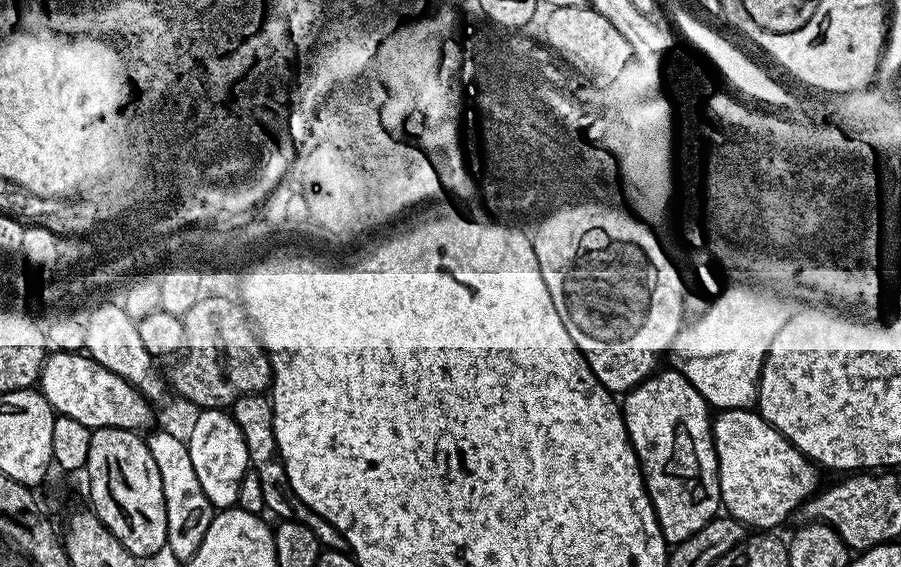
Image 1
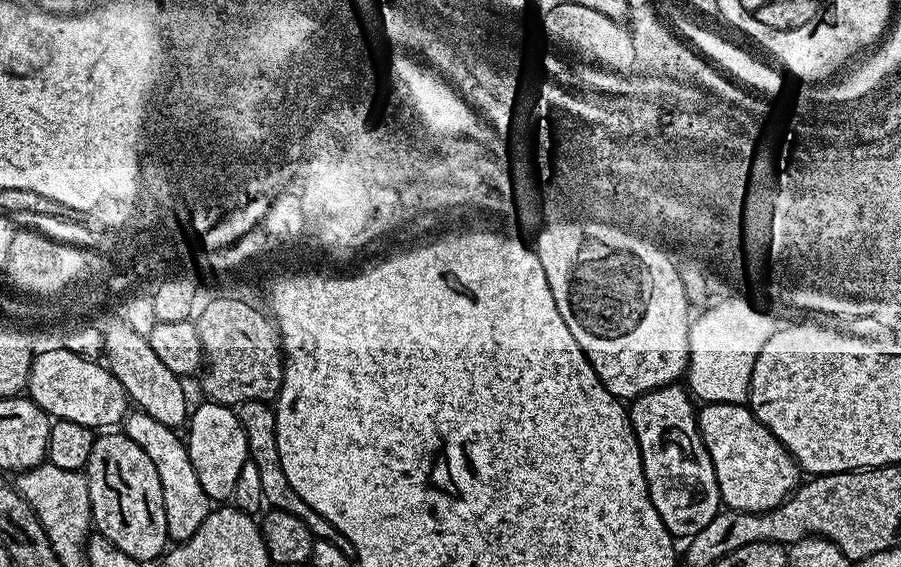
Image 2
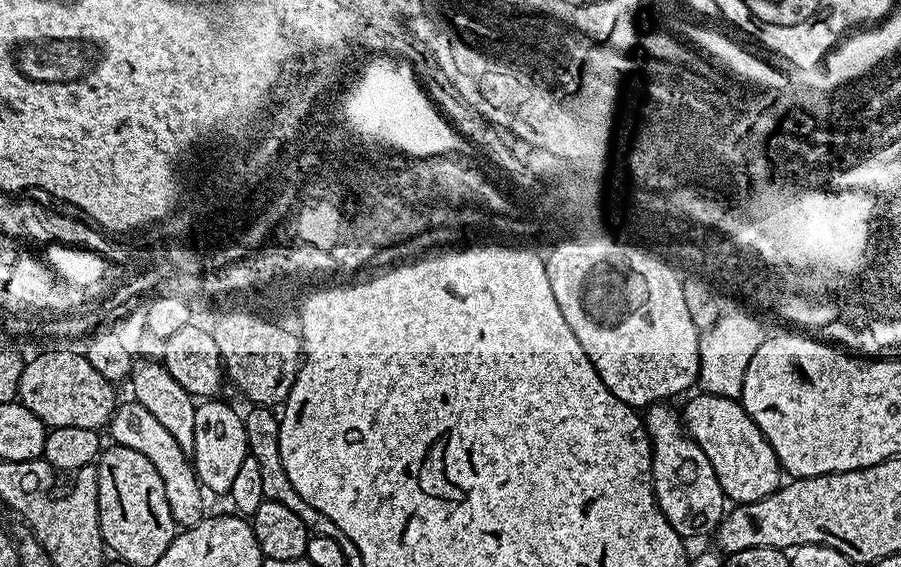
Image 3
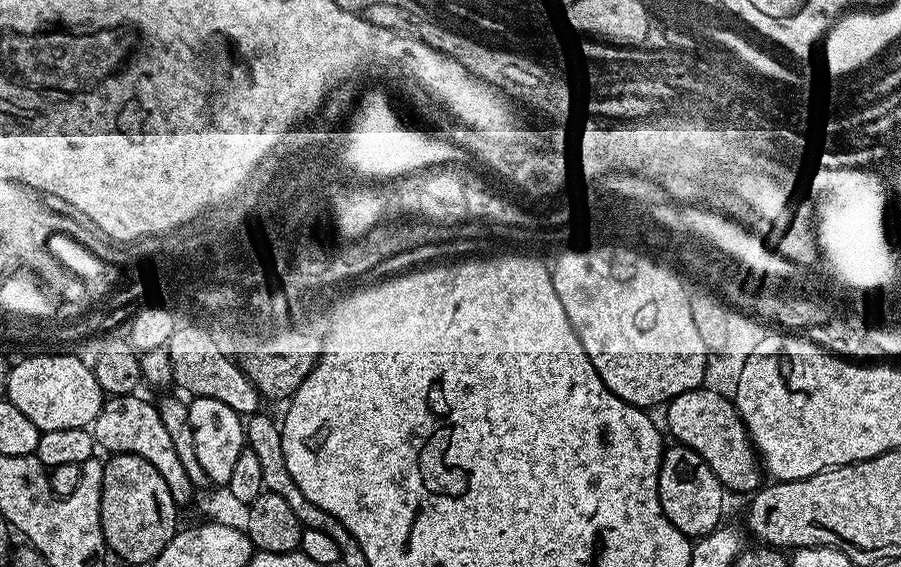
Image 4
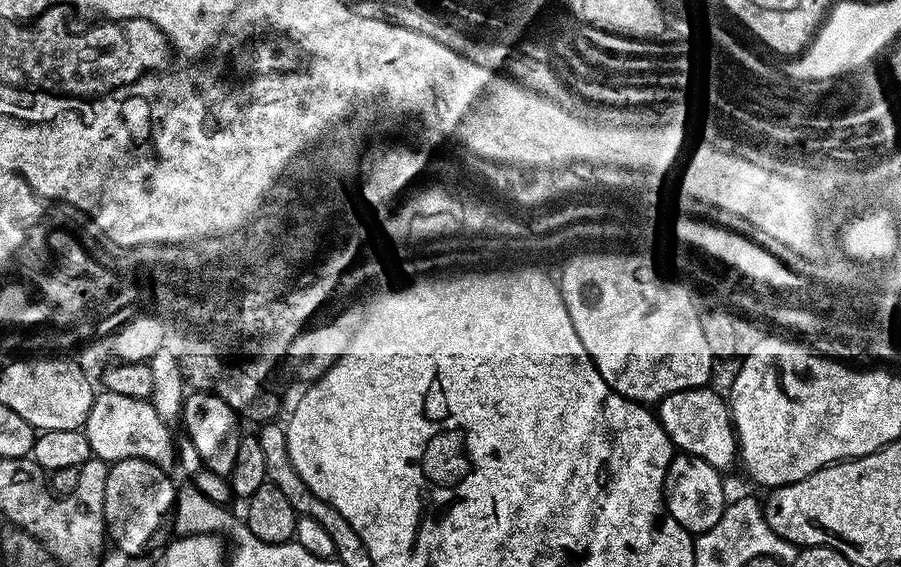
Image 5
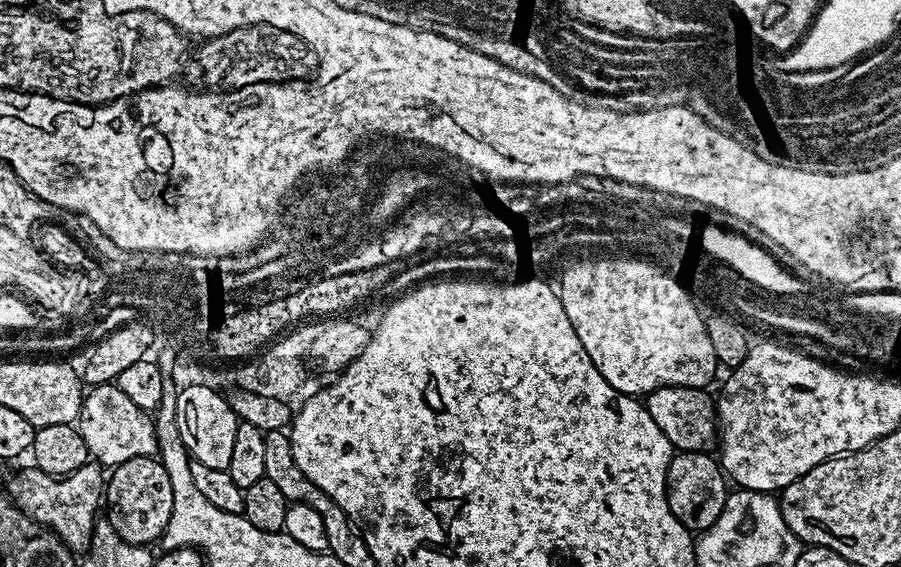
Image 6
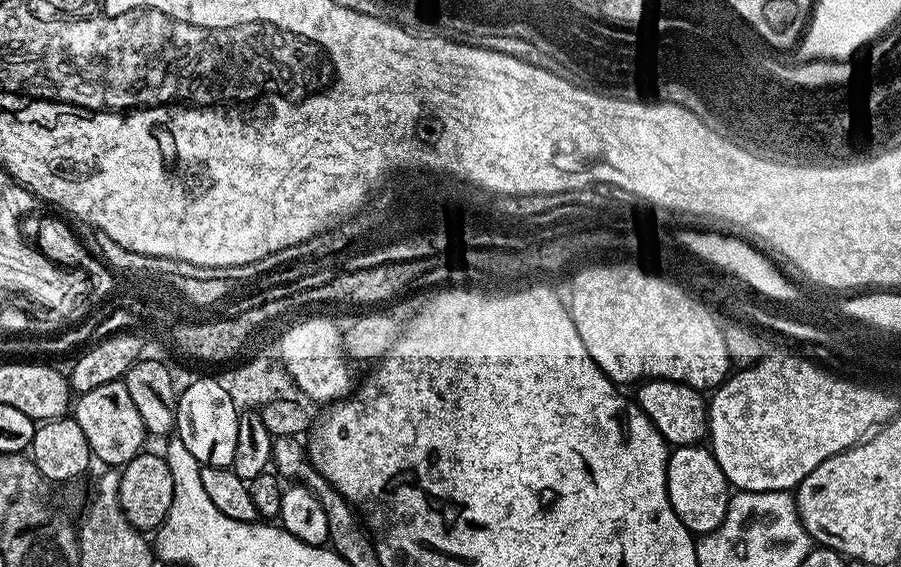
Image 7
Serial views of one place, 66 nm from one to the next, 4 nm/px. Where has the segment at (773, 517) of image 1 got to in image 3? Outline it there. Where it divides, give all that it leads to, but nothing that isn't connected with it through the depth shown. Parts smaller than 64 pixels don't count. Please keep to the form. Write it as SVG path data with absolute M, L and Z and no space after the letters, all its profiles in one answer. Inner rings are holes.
M705 391L699 395L687 397L682 419L692 441L710 458L725 497L733 505L749 504L778 491L782 486L780 463L762 430L746 414L744 405L731 396L715 396Z

